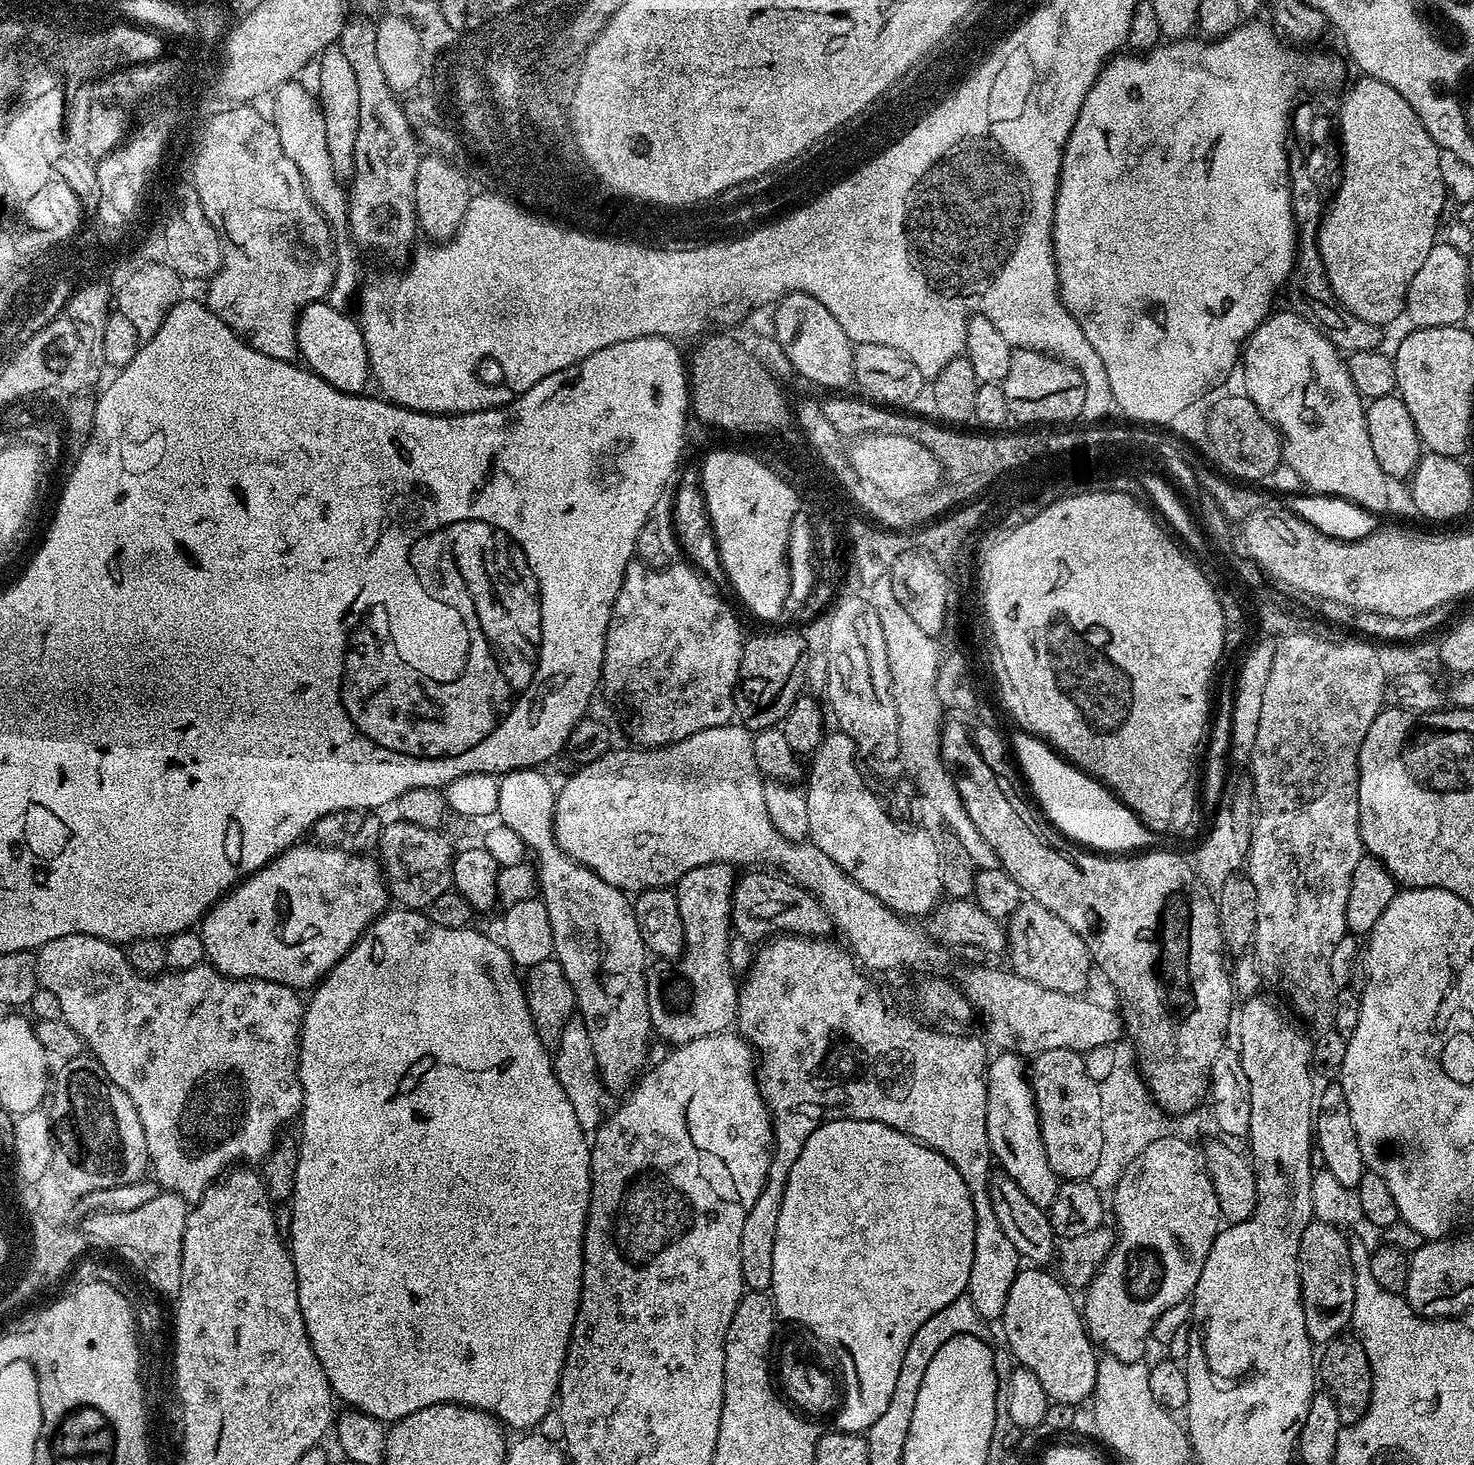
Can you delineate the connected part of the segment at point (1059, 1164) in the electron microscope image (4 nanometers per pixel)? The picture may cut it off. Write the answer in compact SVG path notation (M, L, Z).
M1069 1048L1039 1052L1030 1060L1030 1083L1036 1099L1036 1113L1040 1119L1042 1146L1046 1146L1046 1158L1061 1181L1091 1181L1098 1167L1102 1149L1102 1112L1105 1110L1099 1097L1098 1081L1086 1074L1086 1062L1081 1053Z

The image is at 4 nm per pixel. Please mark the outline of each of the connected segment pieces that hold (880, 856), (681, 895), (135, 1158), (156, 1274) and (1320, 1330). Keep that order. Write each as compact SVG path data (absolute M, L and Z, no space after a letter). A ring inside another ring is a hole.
M841 730L833 731L829 731L815 752L811 753L812 769L806 772L806 810L810 814L808 840L816 844L818 850L822 850L822 854L826 854L826 858L838 865L854 883L862 886L862 890L874 894L874 898L890 910L899 912L904 918L927 917L942 900L938 882L940 845L937 837L927 836L924 832L907 832L904 826L888 815L885 805L876 801L863 774L856 769L858 749L855 742Z
M707 864L690 870L674 885L684 931L684 949L678 962L652 962L654 964L649 963L646 968L646 1002L652 1030L668 1046L694 1042L694 1038L706 1038L706 1034L727 1032L736 1023L736 1007L740 997L738 976L731 970L727 948L733 931L732 891L737 879L738 872L733 865Z
M81 1054L75 1060L65 1060L59 1067L60 1073L57 1076L55 1073L54 1091L50 1096L50 1115L54 1141L51 1171L54 1176L56 1172L56 1180L60 1183L61 1190L69 1192L73 1198L79 1198L94 1190L126 1186L141 1179L150 1168L146 1134L142 1130L138 1110L134 1110L134 1102L130 1102L130 1094L120 1089L91 1055Z
M161 1191L158 1198L146 1202L146 1206L138 1206L138 1210L129 1210L126 1214L95 1212L83 1217L78 1228L84 1240L93 1240L117 1252L141 1276L139 1279L143 1283L163 1288L165 1292L176 1292L182 1270L180 1242L184 1238L189 1211L189 1201L181 1198L177 1192Z
M1313 1219L1302 1232L1299 1242L1300 1294L1307 1336L1318 1346L1341 1335L1352 1320L1356 1275L1353 1274L1349 1239L1340 1231L1337 1225Z

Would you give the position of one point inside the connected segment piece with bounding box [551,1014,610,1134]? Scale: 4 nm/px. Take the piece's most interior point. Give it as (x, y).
(573, 1062)

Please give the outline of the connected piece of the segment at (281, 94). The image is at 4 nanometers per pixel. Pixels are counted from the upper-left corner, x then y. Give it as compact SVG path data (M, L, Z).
M298 80L285 82L277 88L270 116L278 130L283 150L294 162L294 166L298 166L298 174L302 174L306 182L306 190L314 206L326 218L329 228L344 230L348 226L348 193L345 185L334 174L334 166L330 162L326 139L326 130L330 124L316 100L318 98L299 82Z

